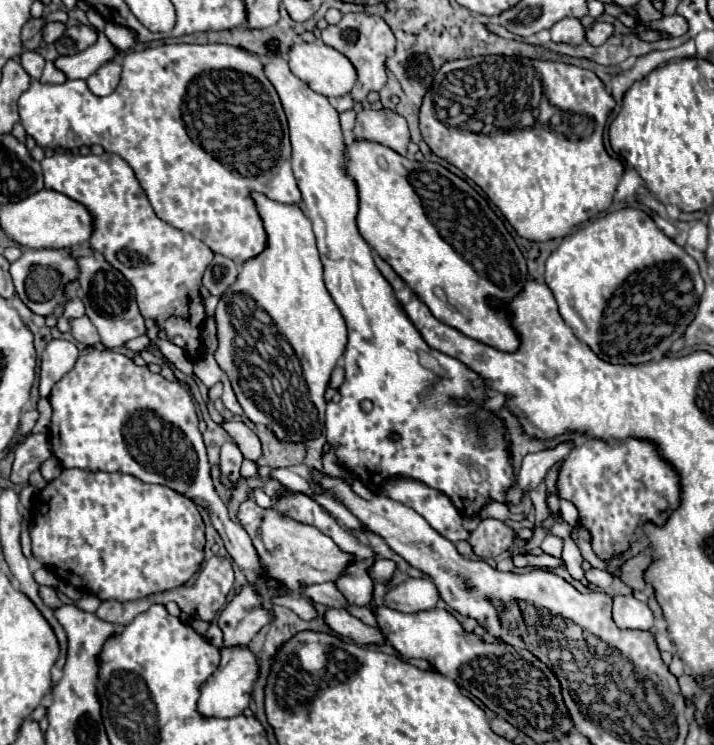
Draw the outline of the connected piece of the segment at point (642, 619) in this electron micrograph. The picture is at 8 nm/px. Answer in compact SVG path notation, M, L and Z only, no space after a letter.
M632 594L628 596L614 596L612 618L618 628L622 630L650 630L654 626L654 614L650 608L636 600Z

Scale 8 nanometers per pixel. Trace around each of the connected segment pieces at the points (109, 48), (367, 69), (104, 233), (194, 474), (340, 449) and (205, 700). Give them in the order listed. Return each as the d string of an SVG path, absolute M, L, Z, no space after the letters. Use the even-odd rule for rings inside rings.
M100 32L96 44L92 48L86 48L84 52L78 52L74 56L60 56L54 64L60 68L70 80L76 78L88 78L92 72L96 72L102 64L108 60L118 58L118 48Z
M348 12L342 16L342 20L338 24L322 30L322 38L324 38L324 44L328 44L334 50L338 50L340 54L344 54L358 70L358 82L350 92L356 102L364 100L370 90L384 88L384 84L386 84L386 60L396 50L396 38L394 38L390 26L380 16L368 14L368 12Z
M54 154L42 160L42 170L46 188L62 192L90 210L94 216L90 246L134 286L140 312L156 320L160 330L194 358L202 348L200 328L204 306L198 286L204 268L210 264L210 248L156 216L134 170L118 154Z
M84 348L76 366L54 384L48 400L52 404L50 444L62 468L122 472L142 482L170 486L188 496L194 504L208 508L210 520L224 540L228 554L248 578L270 594L290 594L280 582L266 576L250 536L228 518L226 504L218 498L210 478L206 446L198 430L196 404L182 384L152 374L148 366L136 366L120 352Z
M270 40L266 48L270 62L264 64L264 74L276 88L288 118L292 170L302 192L306 216L316 234L320 260L324 264L324 282L348 326L348 346L344 352L346 376L338 388L340 402L328 402L326 440L334 446L336 458L370 488L376 488L382 480L406 476L448 494L446 474L434 474L432 452L426 450L424 442L418 444L422 436L410 436L408 428L412 398L422 396L438 380L438 374L420 364L418 346L428 344L424 344L400 302L394 298L390 284L380 276L372 260L372 250L356 228L356 184L352 184L352 180L344 176L344 168L340 168L340 160L344 160L344 136L338 112L326 96L310 90L308 84L290 72L288 62L278 54L276 40ZM364 398L374 404L370 412L360 408ZM392 432L398 434L396 440L390 438Z
M222 648L222 662L216 672L200 686L198 698L198 714L202 718L232 718L240 716L244 708L250 704L250 694L254 682L258 678L258 664L254 654L244 648Z

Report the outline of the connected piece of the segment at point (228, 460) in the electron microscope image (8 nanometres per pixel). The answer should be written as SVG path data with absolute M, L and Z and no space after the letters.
M228 442L222 446L220 452L220 480L224 486L234 486L242 476L240 476L240 466L242 466L242 454L236 444Z

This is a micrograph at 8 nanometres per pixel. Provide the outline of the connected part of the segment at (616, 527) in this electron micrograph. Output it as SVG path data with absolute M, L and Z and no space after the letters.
M628 438L624 442L600 442L600 440L584 440L564 460L564 466L560 468L560 480L558 480L558 492L560 498L570 500L578 512L582 524L592 532L592 548L602 558L608 560L614 554L620 554L628 548L628 540L634 536L636 528L644 520L652 520L656 524L664 524L668 518L668 508L676 508L680 500L680 478L672 470L668 462L660 458L656 452L656 446L648 440L636 440Z

